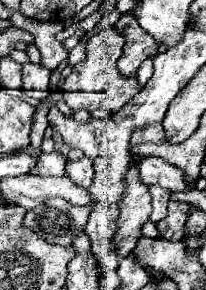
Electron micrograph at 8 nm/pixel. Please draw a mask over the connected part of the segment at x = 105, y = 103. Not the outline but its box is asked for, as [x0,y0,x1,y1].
[63,26,139,112]

